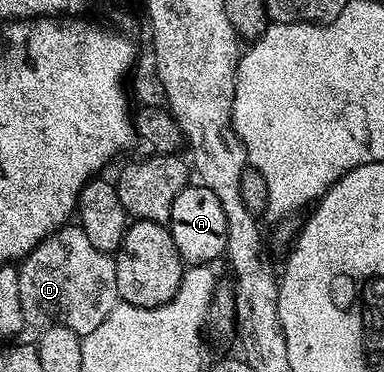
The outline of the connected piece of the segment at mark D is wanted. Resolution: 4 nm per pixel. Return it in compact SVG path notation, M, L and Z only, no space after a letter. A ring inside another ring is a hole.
M67 223L45 237L27 257L21 258L17 270L22 320L29 328L31 325L36 329L35 331L42 331L52 325L66 325L80 338L84 338L96 331L96 327L100 327L104 319L108 319L108 311L112 311L112 307L116 307L120 300L116 287L114 257L104 251L96 251L96 247L92 247L88 240L88 235L84 235L84 231L74 223Z

